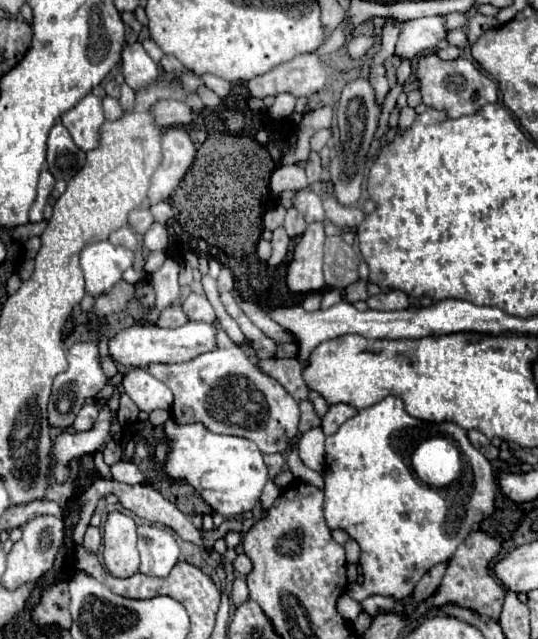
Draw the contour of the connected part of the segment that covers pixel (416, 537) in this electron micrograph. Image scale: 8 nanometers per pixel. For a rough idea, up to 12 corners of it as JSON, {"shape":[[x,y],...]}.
{"shape":[[397,397],[325,441],[325,519],[361,547],[357,602],[411,597],[495,511],[473,449],[455,509],[391,449],[415,427]]}

